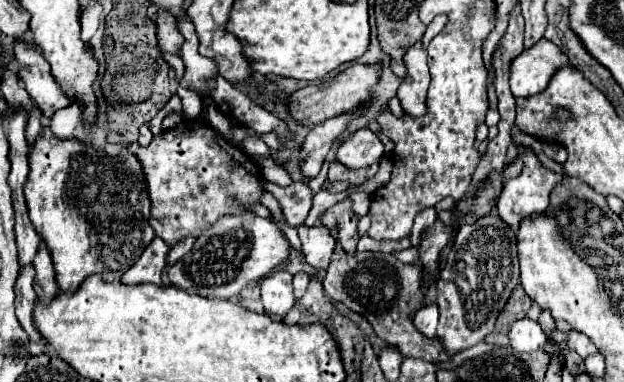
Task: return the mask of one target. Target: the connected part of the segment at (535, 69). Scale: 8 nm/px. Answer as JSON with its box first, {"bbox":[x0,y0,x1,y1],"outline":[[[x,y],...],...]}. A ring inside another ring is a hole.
{"bbox":[510,39,570,97],"outline":[[[540,39],[530,49],[524,49],[510,63],[510,91],[512,91],[512,95],[514,97],[528,97],[532,93],[544,91],[544,87],[548,85],[548,79],[552,77],[552,71],[556,71],[556,67],[560,67],[560,65],[570,65],[568,57],[560,55],[560,49],[554,43],[548,43],[546,39]]]}

